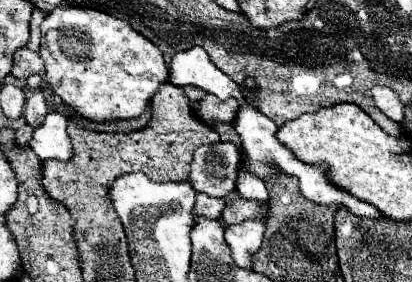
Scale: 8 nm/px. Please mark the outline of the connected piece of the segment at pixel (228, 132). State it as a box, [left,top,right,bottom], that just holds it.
[212,123,242,151]

